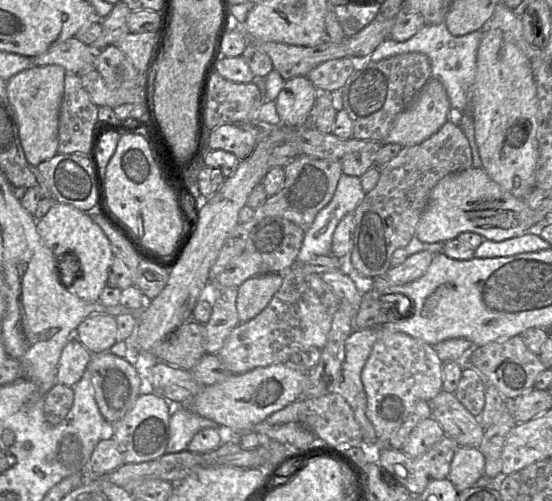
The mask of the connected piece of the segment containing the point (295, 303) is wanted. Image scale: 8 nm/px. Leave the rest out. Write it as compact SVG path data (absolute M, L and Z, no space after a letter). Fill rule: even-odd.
M290 268L283 273L282 285L268 306L255 318L236 326L217 354L231 373L243 374L257 367L287 363L292 354L309 347L322 350L340 302L320 275Z

